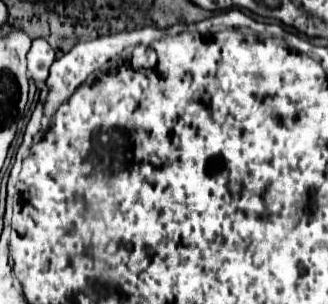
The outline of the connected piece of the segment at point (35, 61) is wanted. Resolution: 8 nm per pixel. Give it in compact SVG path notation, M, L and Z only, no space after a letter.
M34 39L32 49L28 53L28 73L34 81L46 81L48 69L54 63L54 49L44 39Z

